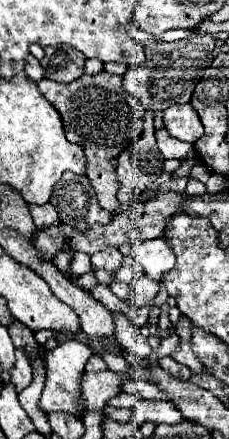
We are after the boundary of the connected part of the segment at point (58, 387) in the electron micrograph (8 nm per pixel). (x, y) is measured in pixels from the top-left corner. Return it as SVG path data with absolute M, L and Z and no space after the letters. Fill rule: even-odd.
M77 338L63 340L53 352L47 354L47 380L45 380L45 388L43 388L41 402L39 402L45 412L69 412L69 414L79 416L81 376L83 376L83 368L87 364L87 360L93 354L95 352L91 350L91 346Z

